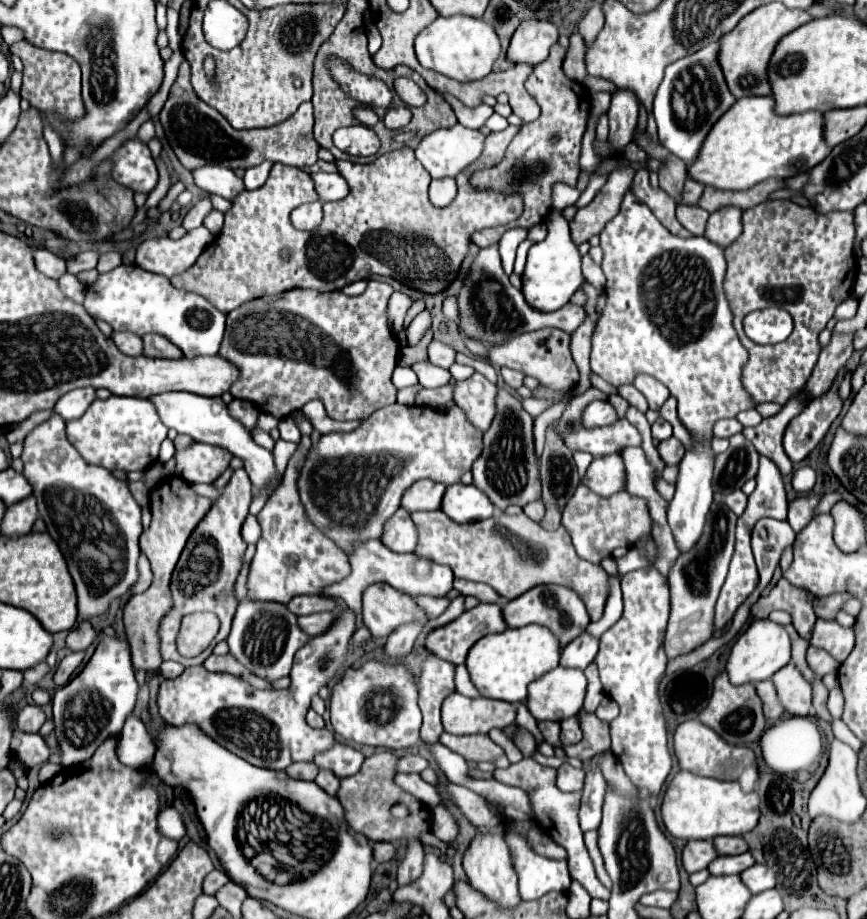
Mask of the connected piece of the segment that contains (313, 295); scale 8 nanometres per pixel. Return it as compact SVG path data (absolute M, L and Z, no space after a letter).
M370 280L366 292L360 294L360 296L346 296L344 292L318 292L318 290L310 290L310 288L292 288L292 290L282 292L276 298L262 296L262 298L254 298L250 302L244 302L242 306L234 308L232 312L226 314L226 334L224 334L224 340L222 340L222 346L220 346L220 354L226 360L236 362L236 366L240 368L240 378L234 384L234 388L230 388L230 394L234 398L254 402L262 412L268 412L268 414L272 414L278 420L286 418L288 414L292 414L296 410L302 410L302 406L306 402L310 402L310 400L320 400L324 404L324 408L326 408L326 414L332 420L366 420L376 410L394 404L396 402L396 388L390 382L390 376L392 376L392 372L396 368L400 346L398 346L396 336L392 334L392 330L388 326L388 314L386 314L388 298L392 296L392 292L394 292L394 288L390 284L378 282L378 280Z

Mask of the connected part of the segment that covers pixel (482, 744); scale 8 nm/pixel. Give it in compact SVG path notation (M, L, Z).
M444 732L440 742L450 748L452 752L460 754L468 762L492 762L500 766L500 756L502 756L502 768L510 766L504 750L496 742L492 742L488 736L454 736Z

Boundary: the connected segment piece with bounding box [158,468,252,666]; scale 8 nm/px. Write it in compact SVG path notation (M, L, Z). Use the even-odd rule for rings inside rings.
M240 468L234 472L232 480L224 488L222 496L214 502L214 506L210 508L206 518L196 526L196 530L188 538L188 544L186 544L186 548L184 548L184 552L182 552L182 556L172 572L172 580L170 580L170 594L172 594L174 606L160 620L160 626L158 626L162 660L174 660L174 662L180 662L184 666L198 666L212 654L214 646L220 640L226 640L236 606L238 606L238 600L234 596L234 582L240 574L242 558L246 552L246 542L240 534L240 528L248 516L250 502L252 502L252 484L250 484L246 470ZM192 612L214 612L220 618L220 632L200 656L184 658L176 650L176 634L180 630L182 616L192 614Z

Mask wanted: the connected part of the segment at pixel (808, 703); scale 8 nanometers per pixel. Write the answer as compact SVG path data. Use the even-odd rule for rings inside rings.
M794 662L786 664L772 678L778 702L792 716L810 716L812 714L812 686L796 670Z

